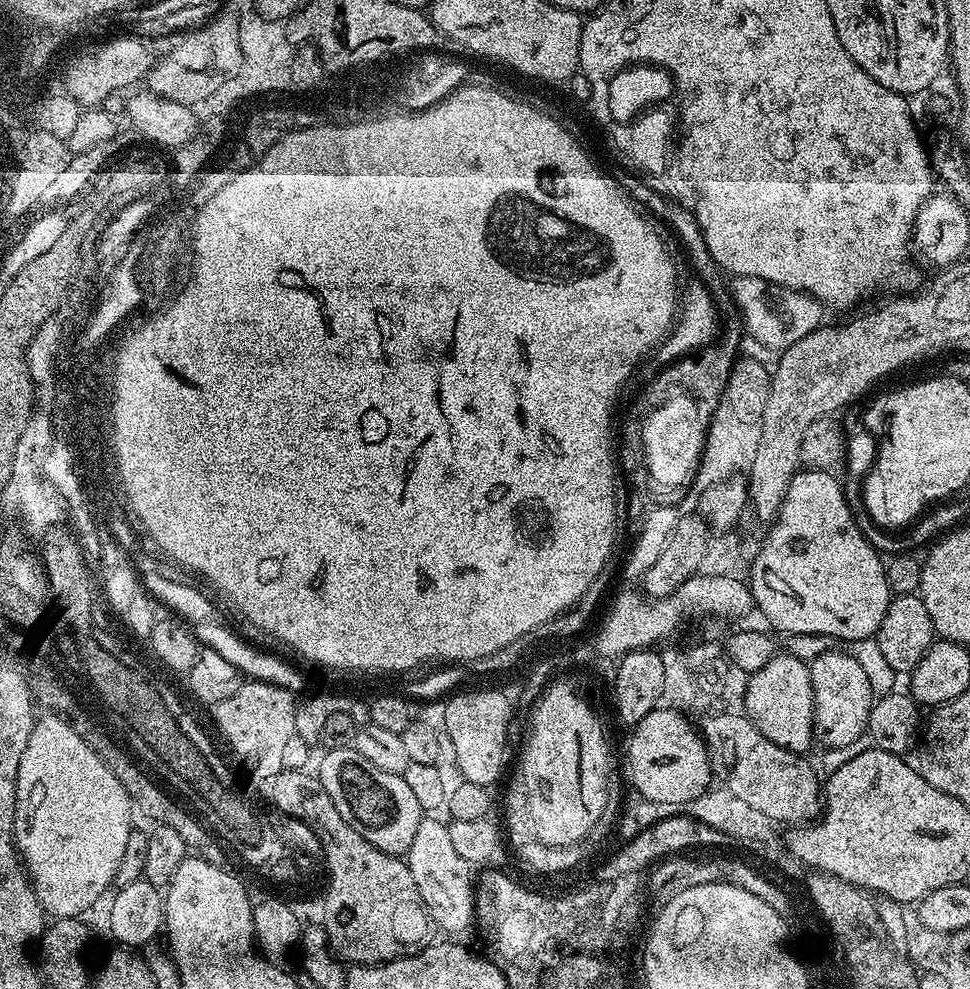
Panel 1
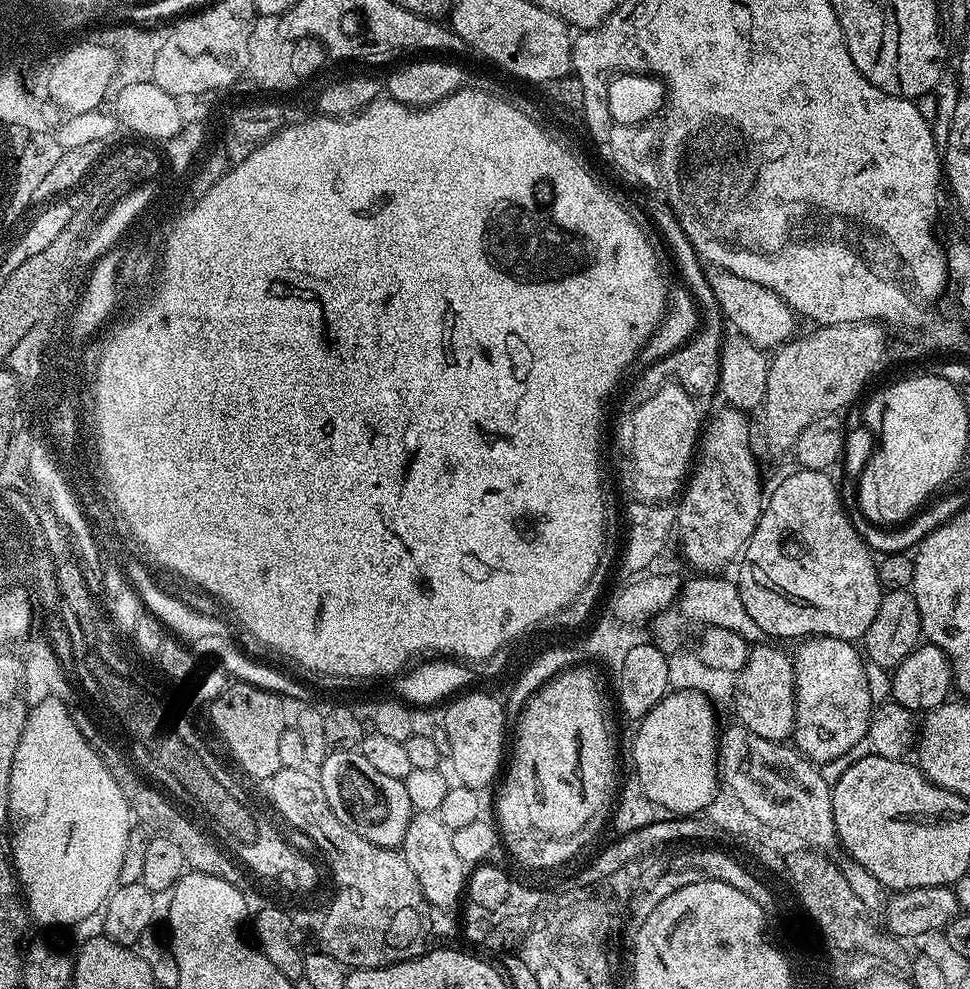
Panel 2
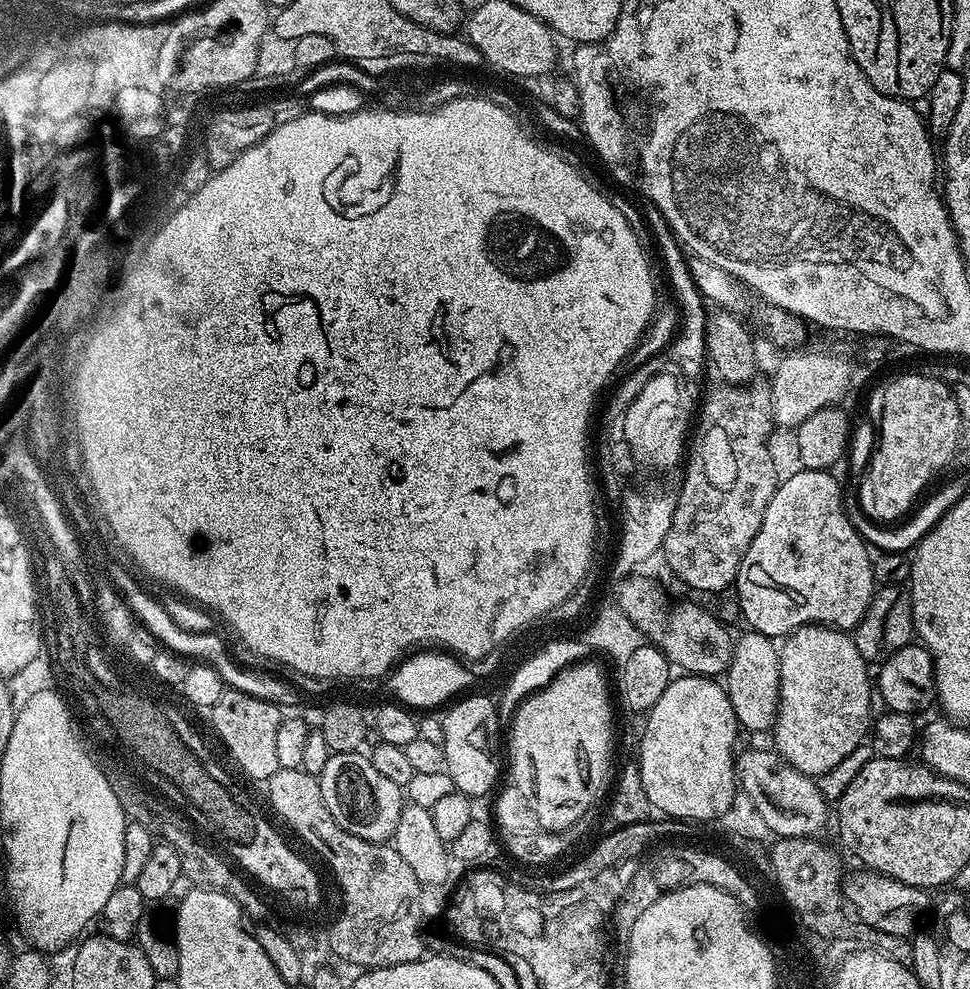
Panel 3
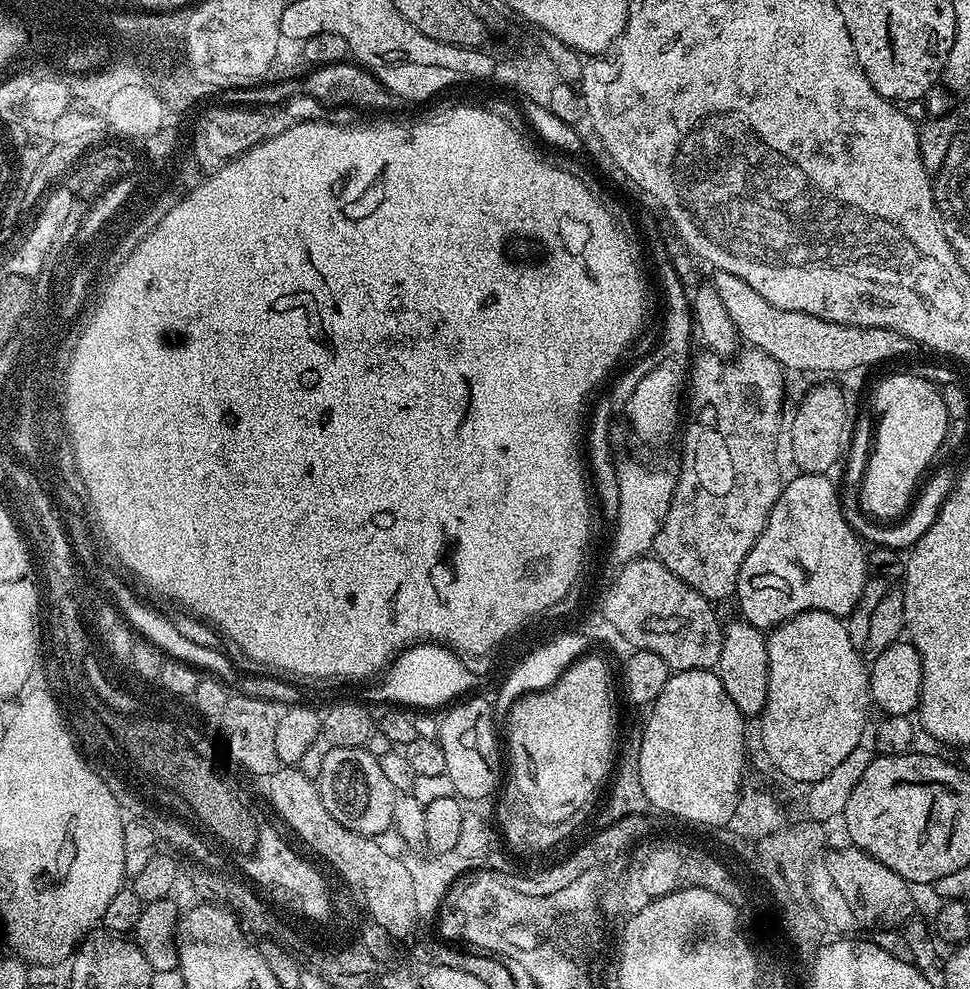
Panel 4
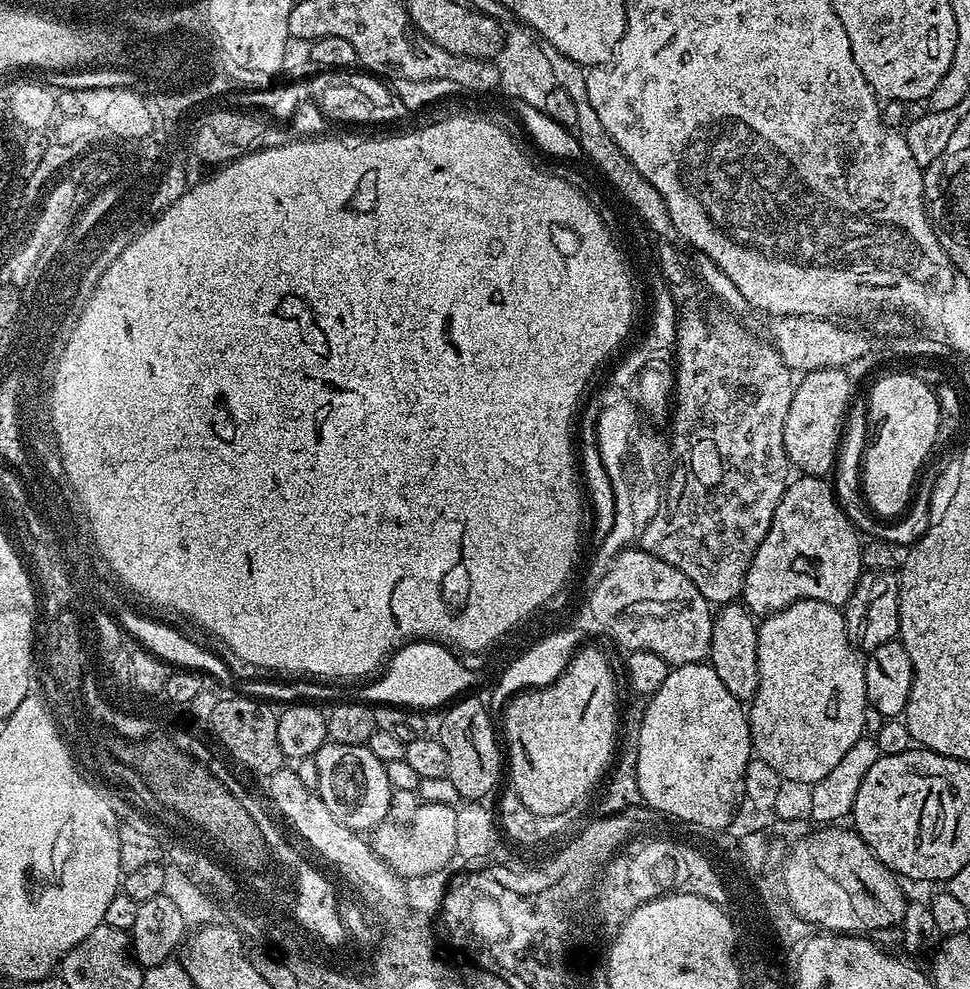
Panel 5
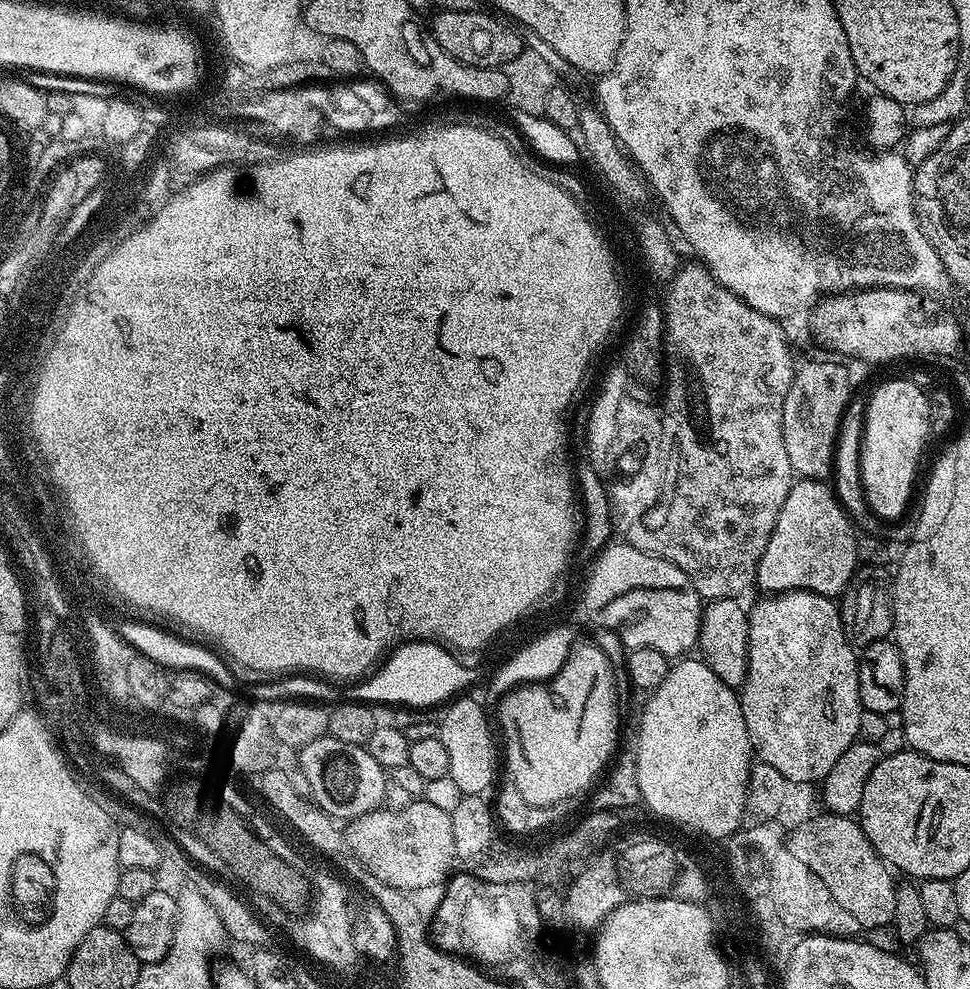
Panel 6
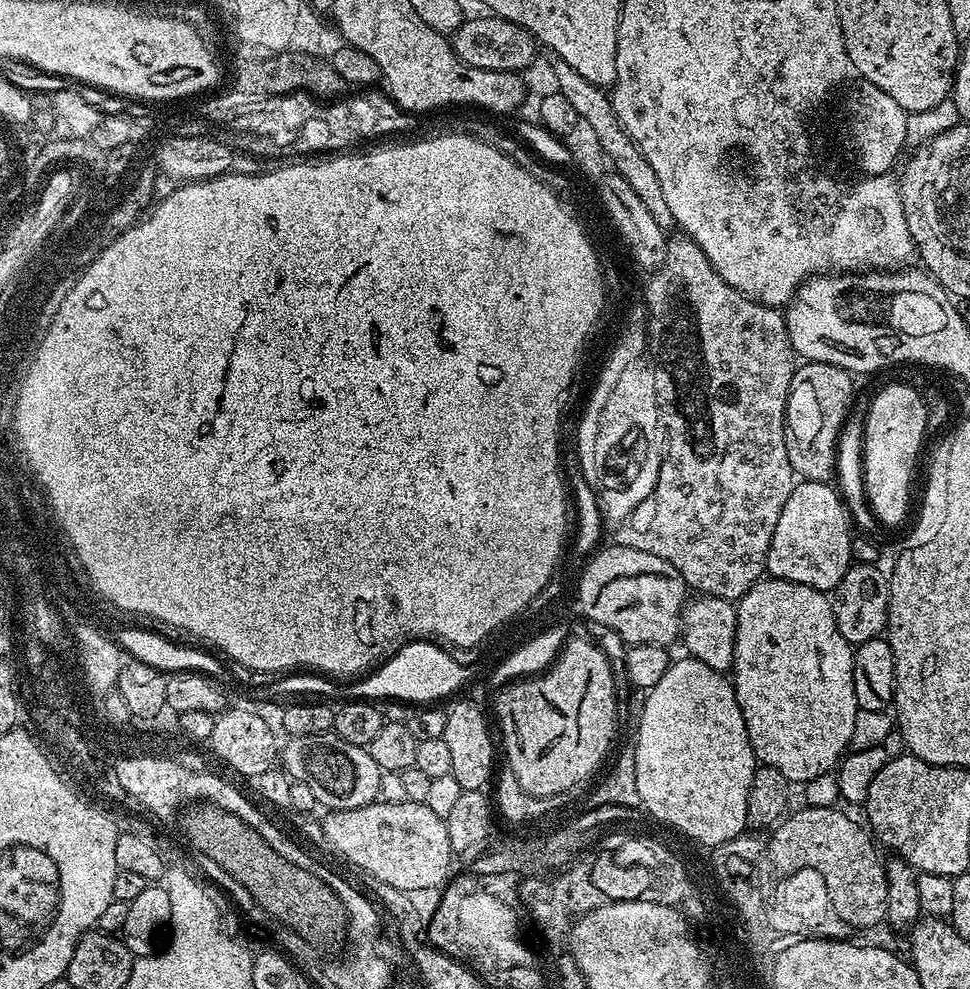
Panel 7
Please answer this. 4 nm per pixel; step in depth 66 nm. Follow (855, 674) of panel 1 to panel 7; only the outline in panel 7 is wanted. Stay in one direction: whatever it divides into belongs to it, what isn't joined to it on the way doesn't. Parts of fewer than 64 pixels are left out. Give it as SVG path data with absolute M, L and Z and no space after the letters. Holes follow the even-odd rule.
M761 578L736 604L736 637L734 638L734 658L730 669L732 689L736 692L742 718L746 722L746 734L754 750L757 761L766 767L774 767L783 776L793 776L794 782L816 782L819 776L830 773L840 764L842 757L849 751L854 734L855 718L860 707L854 694L854 666L852 665L853 645L838 634L838 622L834 622L831 599L816 588L802 586L798 582Z

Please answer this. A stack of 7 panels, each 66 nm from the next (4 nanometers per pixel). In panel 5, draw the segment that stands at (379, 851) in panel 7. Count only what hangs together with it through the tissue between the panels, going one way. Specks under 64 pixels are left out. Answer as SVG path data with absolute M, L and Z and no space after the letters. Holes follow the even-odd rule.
M421 803L411 824L385 822L376 828L379 833L376 836L376 847L392 861L394 870L399 873L431 871L444 864L455 848L457 819L456 808L451 804Z

